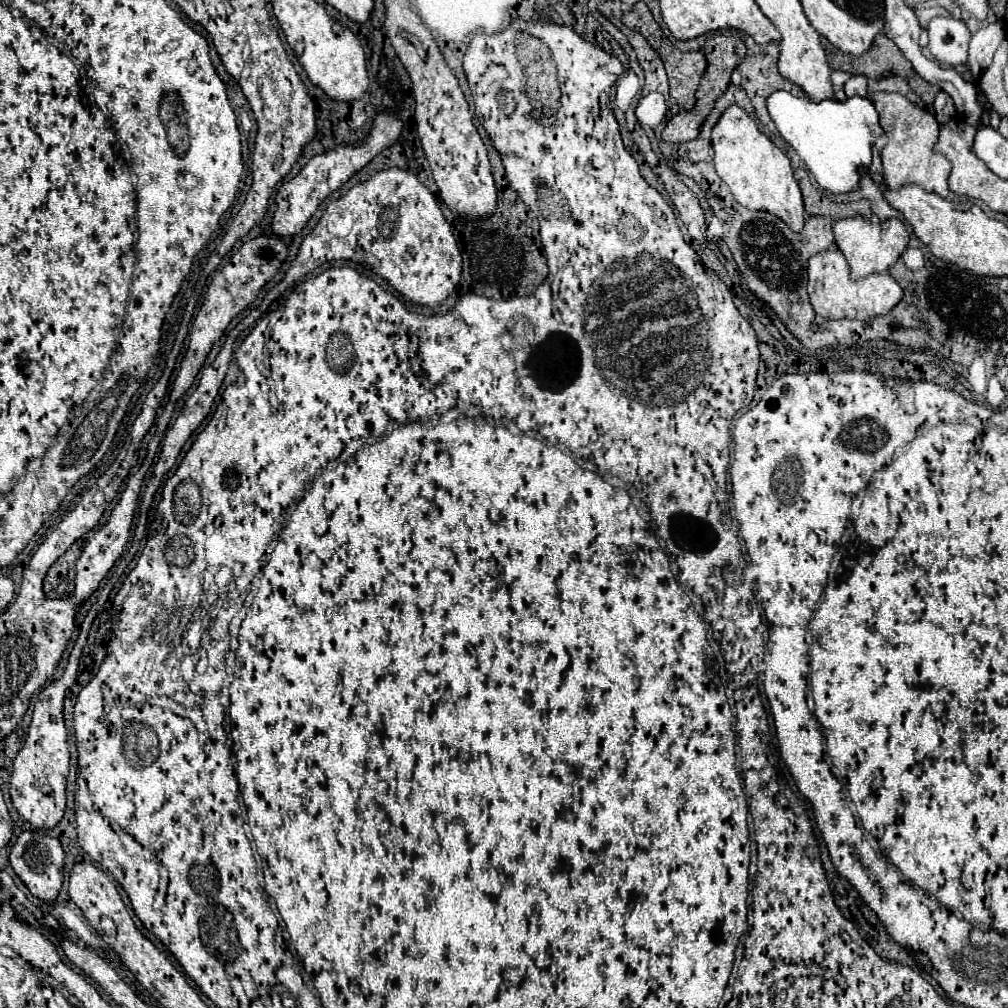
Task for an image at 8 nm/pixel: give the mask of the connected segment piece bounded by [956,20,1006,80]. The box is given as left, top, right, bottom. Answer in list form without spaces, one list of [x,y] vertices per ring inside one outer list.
[[[994,22],[988,26],[982,26],[976,34],[972,34],[970,40],[970,52],[968,52],[968,62],[962,64],[962,68],[956,68],[958,72],[970,70],[974,74],[974,80],[980,78],[980,74],[990,66],[992,56],[1000,42],[1006,38],[1006,28],[1004,22]]]

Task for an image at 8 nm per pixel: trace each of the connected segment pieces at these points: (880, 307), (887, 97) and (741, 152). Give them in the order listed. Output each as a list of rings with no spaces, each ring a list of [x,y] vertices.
[[[832,246],[826,252],[814,254],[808,262],[807,293],[816,314],[840,320],[840,318],[856,318],[856,320],[870,320],[882,314],[888,314],[904,296],[902,288],[890,274],[870,274],[858,282],[850,280],[848,276],[848,262],[844,254]]]
[[[878,92],[874,98],[874,104],[878,104],[878,114],[880,114],[880,124],[886,130],[888,142],[882,150],[882,166],[884,166],[884,180],[890,190],[898,190],[906,184],[918,184],[926,192],[934,192],[942,198],[950,196],[948,190],[948,176],[950,176],[950,162],[946,156],[934,152],[934,144],[938,142],[938,122],[936,118],[906,100],[902,94],[886,94]]]
[[[736,104],[730,106],[712,130],[714,166],[732,196],[748,210],[766,210],[786,222],[794,232],[804,228],[804,202],[786,154],[776,148],[756,126],[756,122]]]

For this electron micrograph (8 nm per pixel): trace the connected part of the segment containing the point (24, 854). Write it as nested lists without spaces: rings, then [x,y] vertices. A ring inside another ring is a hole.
[[[22,832],[16,840],[16,844],[12,846],[10,852],[10,866],[14,868],[14,872],[20,876],[20,880],[26,884],[26,888],[40,900],[44,902],[54,902],[62,882],[64,882],[64,850],[58,838],[54,836],[46,836],[40,832]]]

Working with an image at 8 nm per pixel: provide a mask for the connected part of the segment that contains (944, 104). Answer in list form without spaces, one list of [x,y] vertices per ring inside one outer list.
[[[938,92],[934,100],[934,108],[936,108],[936,118],[940,124],[946,124],[948,120],[952,120],[952,116],[956,116],[954,102],[950,100],[950,96],[946,96],[946,92]]]

